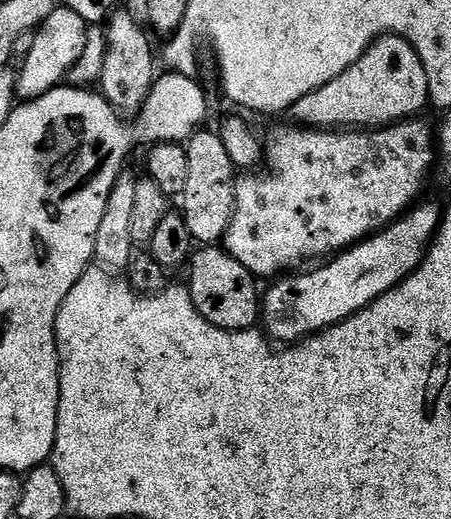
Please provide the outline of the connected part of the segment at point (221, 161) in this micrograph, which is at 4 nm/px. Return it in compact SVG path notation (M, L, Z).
M208 131L195 132L186 142L190 158L190 179L186 181L186 190L182 197L182 211L186 218L186 226L190 226L193 241L204 246L216 246L227 236L234 214L238 165L230 158L226 142L221 138L219 131Z

